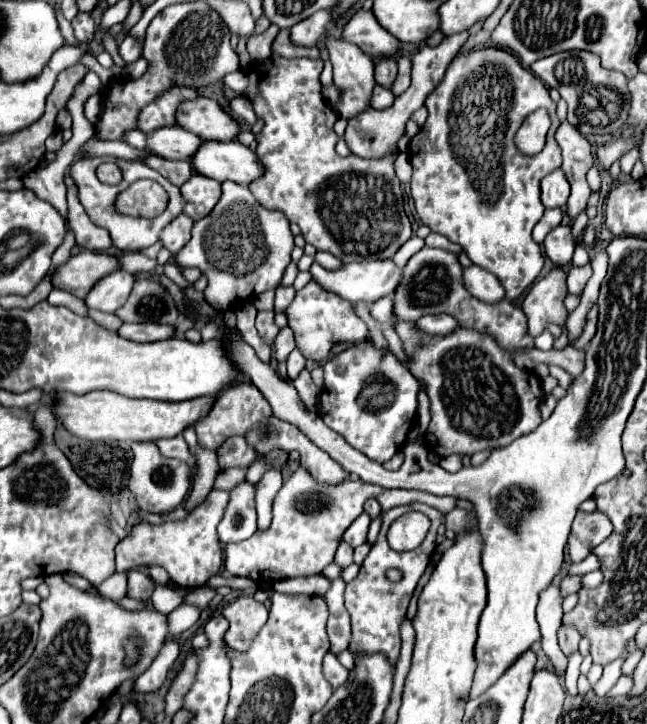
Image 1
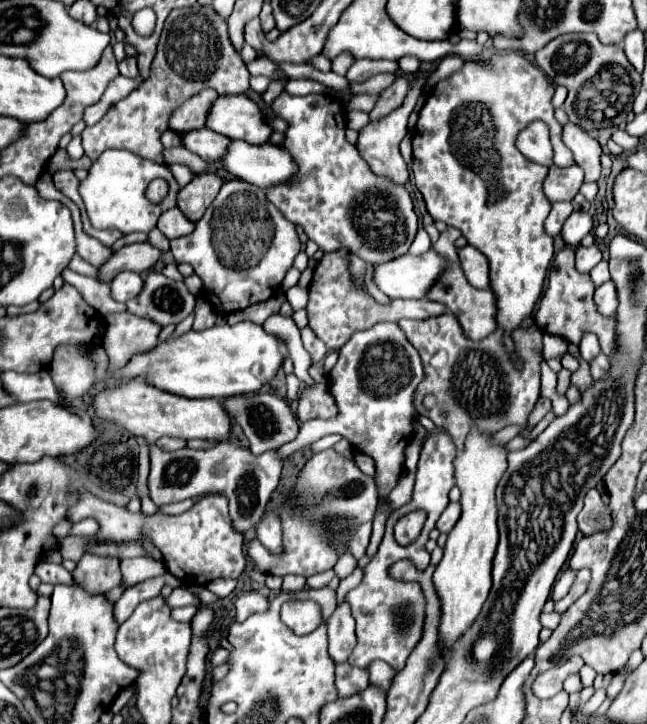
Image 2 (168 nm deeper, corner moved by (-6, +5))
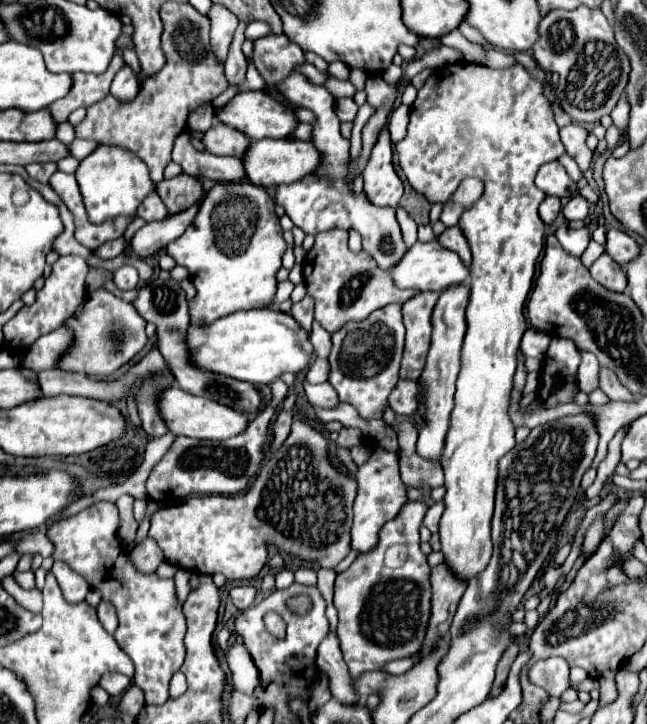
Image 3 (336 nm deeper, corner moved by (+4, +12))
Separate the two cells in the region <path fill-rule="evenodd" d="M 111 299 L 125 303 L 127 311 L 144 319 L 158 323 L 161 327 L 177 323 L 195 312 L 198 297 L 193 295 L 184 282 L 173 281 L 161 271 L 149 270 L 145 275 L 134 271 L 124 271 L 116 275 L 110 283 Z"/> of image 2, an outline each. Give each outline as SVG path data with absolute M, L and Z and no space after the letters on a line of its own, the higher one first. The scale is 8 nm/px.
M149 270L145 273L142 290L136 297L129 299L125 303L127 311L144 319L158 323L161 327L177 323L186 319L191 313L195 312L198 297L193 295L184 282L173 281L165 277L161 271Z
M124 271L116 275L110 283L111 299L114 301L127 303L140 293L143 286L144 275L134 271Z

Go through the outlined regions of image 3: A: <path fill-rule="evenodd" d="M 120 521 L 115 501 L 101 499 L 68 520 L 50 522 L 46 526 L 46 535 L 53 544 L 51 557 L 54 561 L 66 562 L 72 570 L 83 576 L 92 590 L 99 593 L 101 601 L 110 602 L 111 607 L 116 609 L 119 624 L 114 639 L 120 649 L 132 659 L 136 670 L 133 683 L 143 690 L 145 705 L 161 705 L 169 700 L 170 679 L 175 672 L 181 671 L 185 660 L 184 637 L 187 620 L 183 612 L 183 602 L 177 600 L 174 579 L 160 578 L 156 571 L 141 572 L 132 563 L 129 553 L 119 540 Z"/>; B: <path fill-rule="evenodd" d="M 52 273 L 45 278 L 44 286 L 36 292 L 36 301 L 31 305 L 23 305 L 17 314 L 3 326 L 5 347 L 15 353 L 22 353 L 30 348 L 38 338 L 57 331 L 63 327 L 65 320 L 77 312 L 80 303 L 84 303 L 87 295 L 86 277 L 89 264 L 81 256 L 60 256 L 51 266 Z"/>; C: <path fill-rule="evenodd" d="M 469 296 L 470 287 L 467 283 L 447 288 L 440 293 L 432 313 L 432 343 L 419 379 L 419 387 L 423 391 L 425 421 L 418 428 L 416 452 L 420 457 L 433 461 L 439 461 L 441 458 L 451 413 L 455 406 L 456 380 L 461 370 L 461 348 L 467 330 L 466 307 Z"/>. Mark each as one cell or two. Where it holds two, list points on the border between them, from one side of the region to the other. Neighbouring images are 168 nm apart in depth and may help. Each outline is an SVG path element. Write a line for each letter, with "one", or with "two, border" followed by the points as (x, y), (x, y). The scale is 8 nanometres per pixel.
A: one
B: one
C: one

